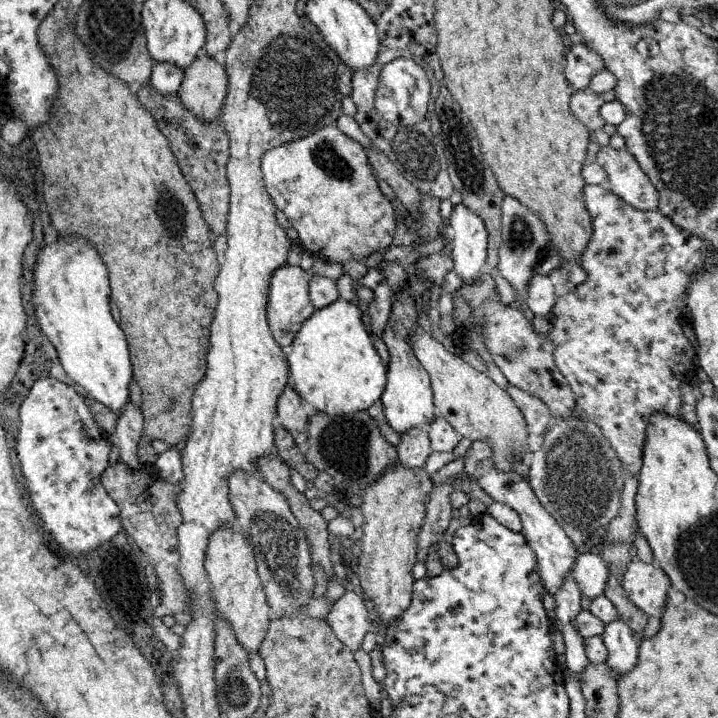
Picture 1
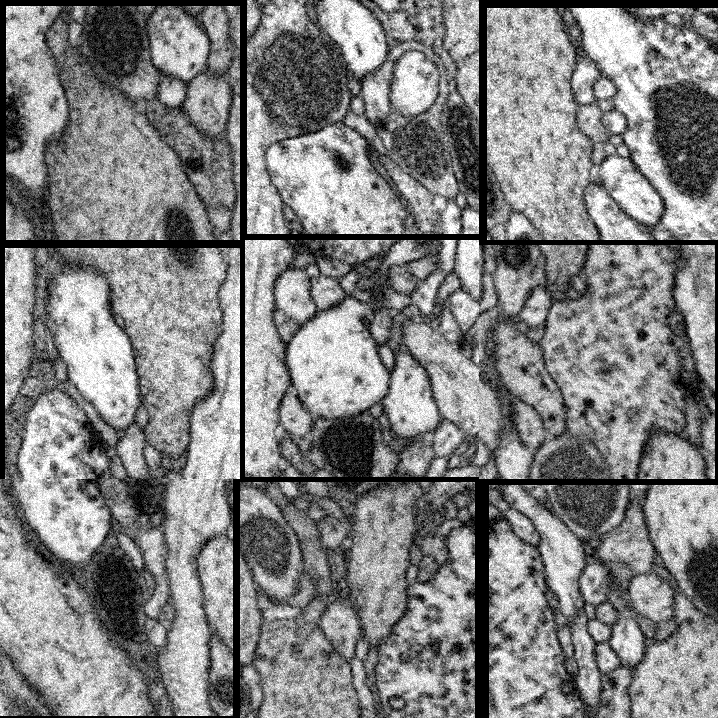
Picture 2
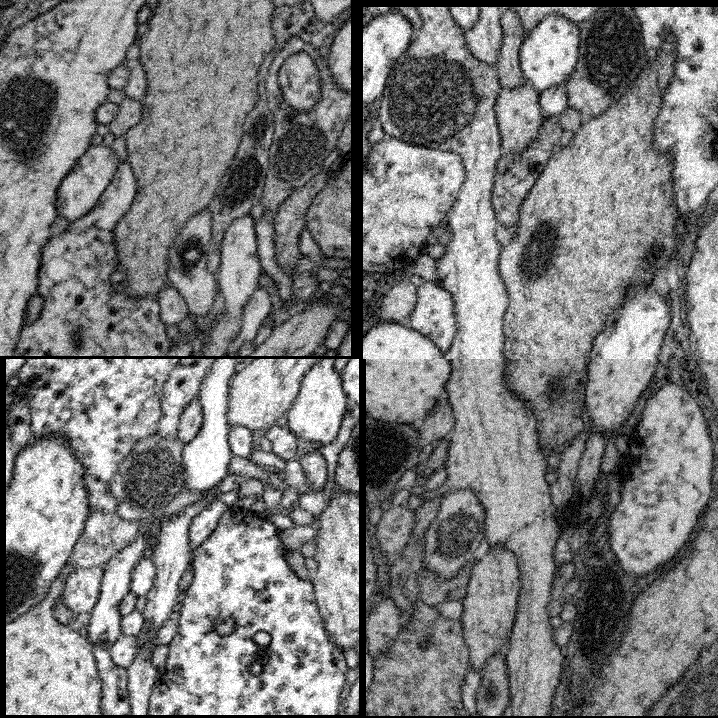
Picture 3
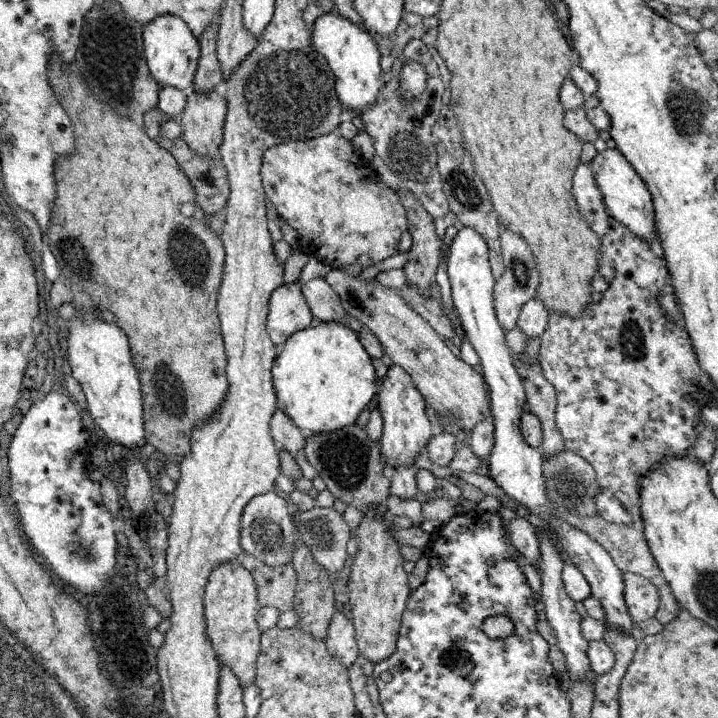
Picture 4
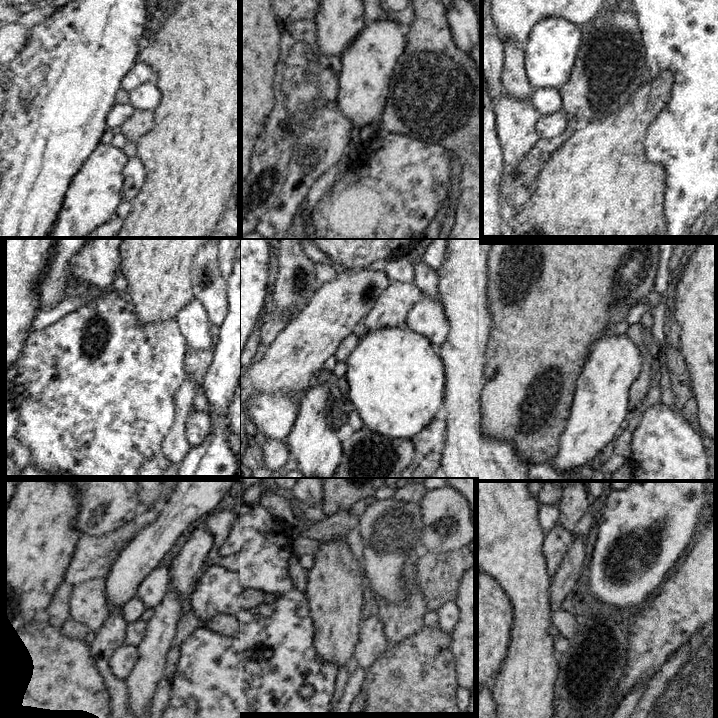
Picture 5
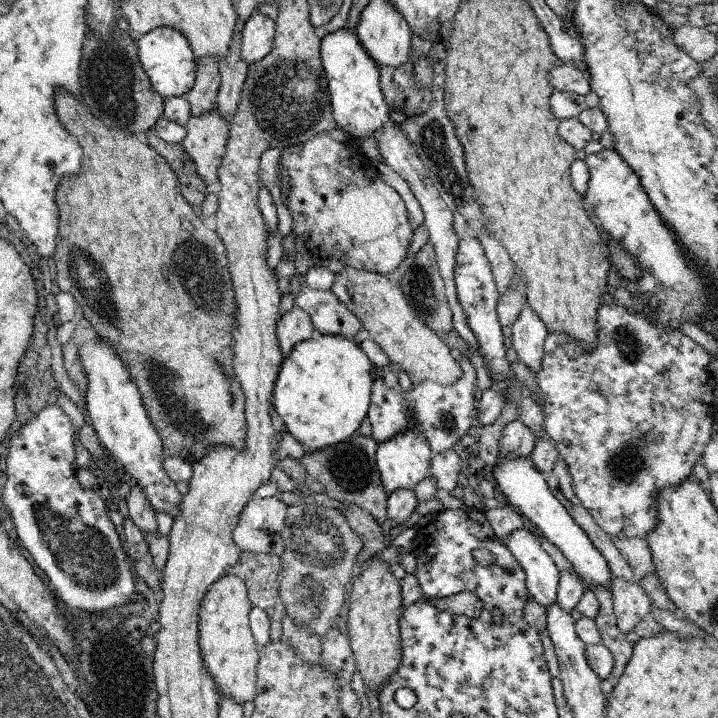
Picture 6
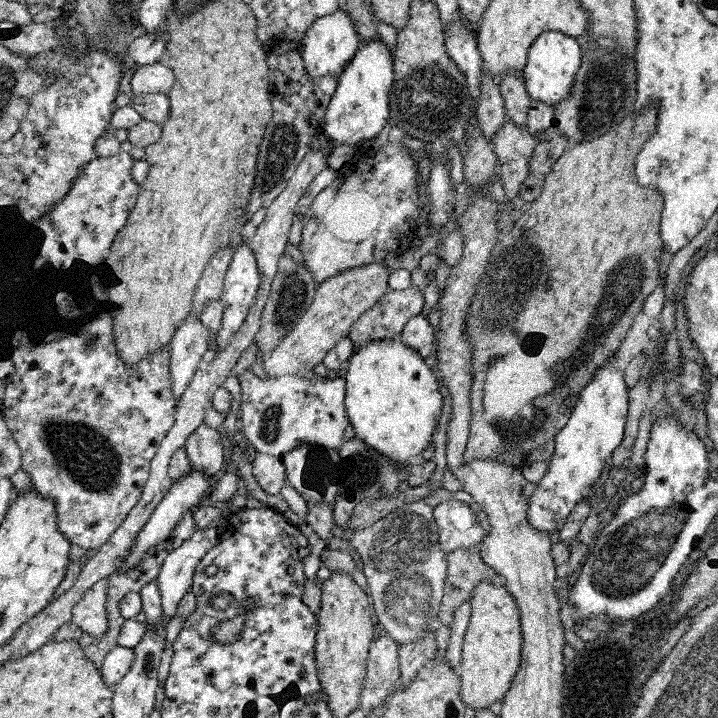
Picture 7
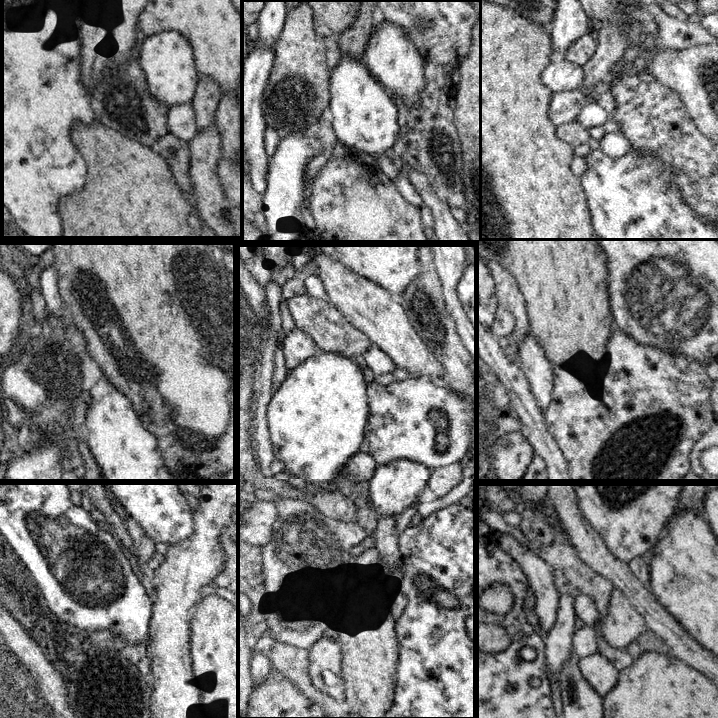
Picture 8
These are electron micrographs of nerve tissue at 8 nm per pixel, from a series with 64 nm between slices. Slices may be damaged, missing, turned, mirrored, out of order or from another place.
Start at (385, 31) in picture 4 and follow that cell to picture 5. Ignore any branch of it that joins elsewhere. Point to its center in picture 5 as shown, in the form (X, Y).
(340, 15)

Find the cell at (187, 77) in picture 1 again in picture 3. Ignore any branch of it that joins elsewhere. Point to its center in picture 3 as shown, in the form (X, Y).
(519, 115)

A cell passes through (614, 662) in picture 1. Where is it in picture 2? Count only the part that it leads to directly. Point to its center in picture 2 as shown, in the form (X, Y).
(626, 640)

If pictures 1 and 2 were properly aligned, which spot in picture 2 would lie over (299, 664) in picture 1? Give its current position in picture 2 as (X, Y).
(295, 667)

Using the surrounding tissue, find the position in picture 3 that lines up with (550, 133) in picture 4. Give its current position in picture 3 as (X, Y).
(159, 129)

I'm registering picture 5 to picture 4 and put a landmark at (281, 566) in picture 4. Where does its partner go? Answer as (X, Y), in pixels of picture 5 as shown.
(430, 560)

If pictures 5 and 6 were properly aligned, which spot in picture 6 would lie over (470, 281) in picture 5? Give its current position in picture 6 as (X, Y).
(248, 283)

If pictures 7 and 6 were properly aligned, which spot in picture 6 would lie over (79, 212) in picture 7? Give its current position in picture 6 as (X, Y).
(638, 212)

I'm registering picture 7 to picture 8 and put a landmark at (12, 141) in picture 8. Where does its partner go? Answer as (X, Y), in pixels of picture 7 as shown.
(709, 145)

